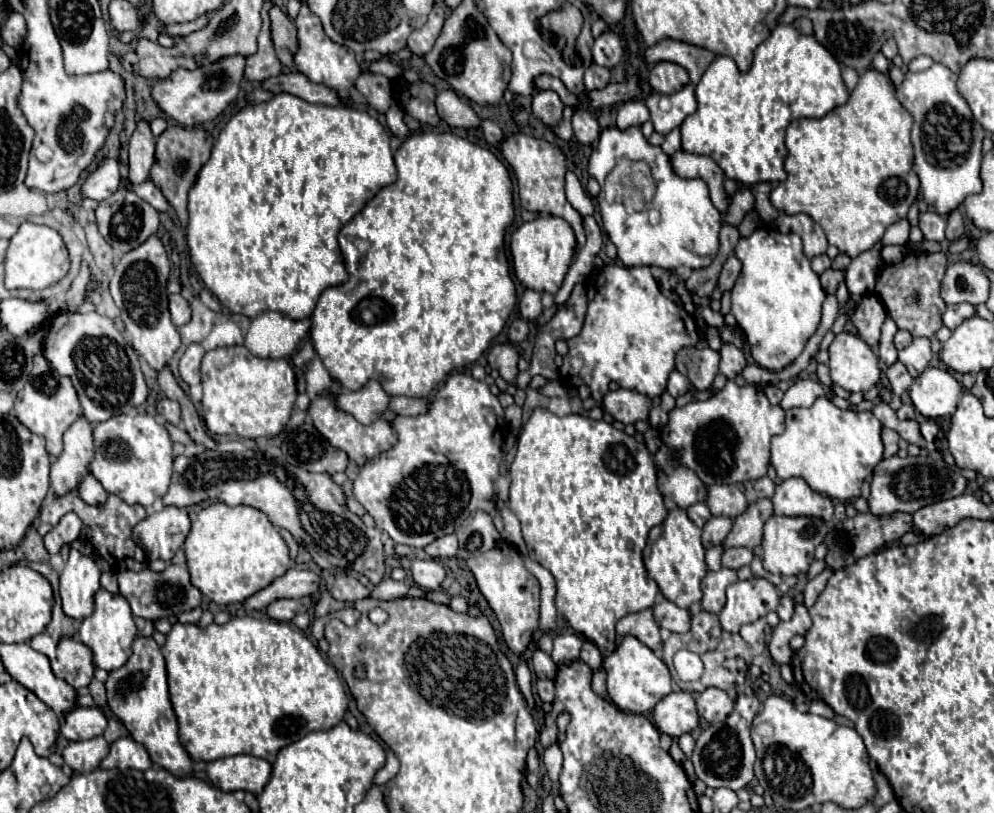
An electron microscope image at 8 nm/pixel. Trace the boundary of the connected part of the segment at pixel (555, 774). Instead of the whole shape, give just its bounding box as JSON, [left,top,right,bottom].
[543,742,563,794]

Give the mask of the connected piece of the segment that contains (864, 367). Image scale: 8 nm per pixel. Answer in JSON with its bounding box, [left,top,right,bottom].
[829,330,881,392]

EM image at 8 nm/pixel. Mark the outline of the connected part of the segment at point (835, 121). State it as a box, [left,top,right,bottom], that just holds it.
[771,68,919,258]

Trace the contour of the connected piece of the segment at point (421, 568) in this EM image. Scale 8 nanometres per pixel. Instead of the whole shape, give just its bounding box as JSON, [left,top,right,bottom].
[411,560,445,590]

